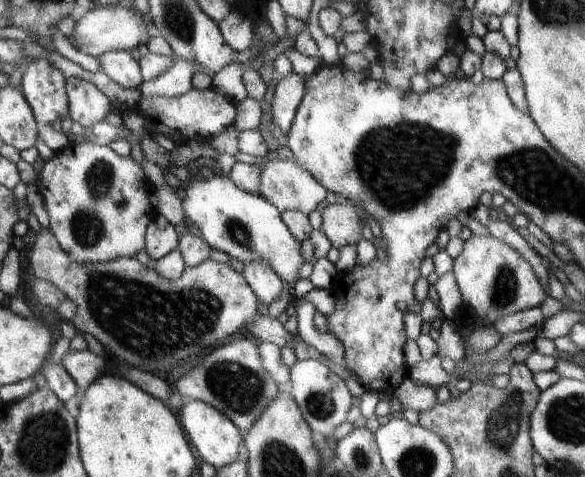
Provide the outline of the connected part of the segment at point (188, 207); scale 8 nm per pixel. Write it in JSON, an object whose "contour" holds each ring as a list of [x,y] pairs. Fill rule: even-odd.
{"contour":[[[195,175],[195,180],[185,190],[187,196],[183,200],[185,210],[185,218],[188,223],[192,223],[202,232],[202,238],[208,243],[210,248],[216,248],[224,254],[228,254],[230,258],[240,260],[242,264],[251,265],[252,263],[265,262],[288,286],[290,291],[294,290],[294,285],[300,279],[298,278],[298,270],[304,264],[302,257],[301,242],[294,238],[291,230],[284,224],[280,218],[280,211],[272,206],[266,199],[238,188],[230,178],[216,175],[212,180],[200,182]]]}

